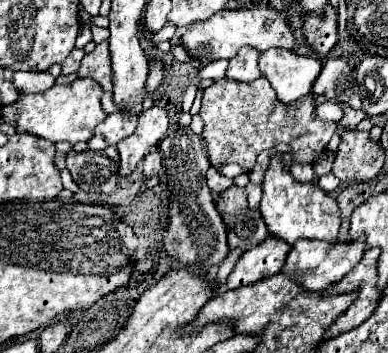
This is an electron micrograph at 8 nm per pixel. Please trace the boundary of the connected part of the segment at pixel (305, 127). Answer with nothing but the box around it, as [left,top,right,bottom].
[199,77,335,171]

